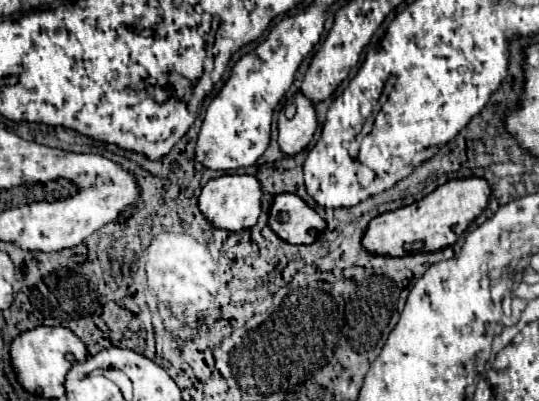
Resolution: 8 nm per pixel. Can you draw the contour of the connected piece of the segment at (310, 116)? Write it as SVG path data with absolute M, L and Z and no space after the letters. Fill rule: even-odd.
M297 93L293 97L293 105L297 109L293 119L287 119L285 115L279 117L279 139L277 139L279 149L289 157L301 153L311 143L313 133L317 129L313 103L305 95Z

